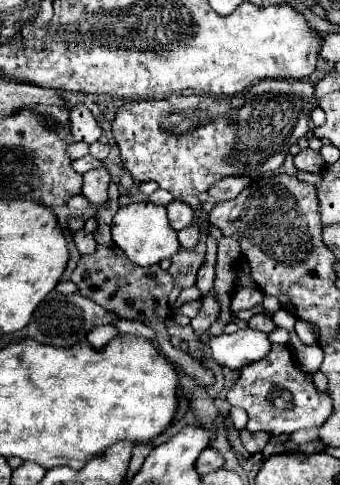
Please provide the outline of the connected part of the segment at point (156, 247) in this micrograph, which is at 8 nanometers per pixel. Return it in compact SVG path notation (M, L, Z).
M130 203L120 207L112 221L112 239L126 253L126 257L140 267L156 265L180 251L178 235L166 217L166 207L154 203Z

